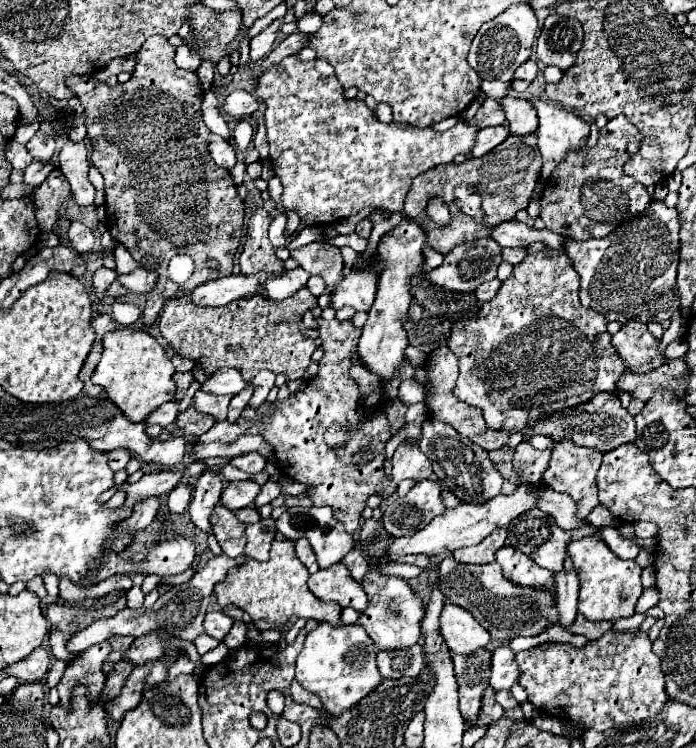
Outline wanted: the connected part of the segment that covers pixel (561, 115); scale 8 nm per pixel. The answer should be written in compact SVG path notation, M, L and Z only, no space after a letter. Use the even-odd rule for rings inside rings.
M533 100L533 106L537 108L539 116L539 150L543 156L543 170L541 178L547 180L557 164L565 160L567 154L575 152L579 146L583 146L589 138L589 124L575 116L573 112L567 112L565 108Z

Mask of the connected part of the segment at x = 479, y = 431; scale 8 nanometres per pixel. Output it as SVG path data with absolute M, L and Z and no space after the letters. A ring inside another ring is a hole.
M437 348L437 350L433 350L433 352L427 356L425 372L427 372L427 380L429 380L425 404L427 404L427 412L429 412L429 416L431 416L433 420L451 424L461 436L467 436L469 440L473 440L473 444L479 444L479 446L485 448L485 450L497 450L497 448L501 448L501 446L507 444L507 438L511 436L511 432L487 428L481 408L469 406L469 404L465 404L465 402L461 402L461 400L455 398L453 388L455 388L455 380L457 380L459 368L457 368L457 356L455 356L449 348Z

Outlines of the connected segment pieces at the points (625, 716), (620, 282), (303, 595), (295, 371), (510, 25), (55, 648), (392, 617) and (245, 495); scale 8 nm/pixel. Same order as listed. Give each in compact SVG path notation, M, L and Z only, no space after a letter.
M609 630L581 650L573 644L545 642L517 652L515 660L519 664L519 684L527 690L531 704L549 716L575 720L597 732L649 720L667 702L665 674L645 632L619 634Z
M651 202L649 208L615 228L605 238L591 238L585 242L577 240L567 240L565 250L573 262L573 268L581 276L581 290L579 298L581 304L587 308L597 310L599 314L605 316L607 322L663 322L673 316L673 312L679 310L679 292L675 284L677 276L677 262L679 262L679 220L677 220L677 210L667 208L663 202Z
M277 538L271 544L271 558L267 562L255 562L247 558L241 566L231 568L225 580L215 586L215 596L221 608L235 604L243 608L253 622L265 620L275 626L283 626L287 618L301 616L301 618L315 618L317 622L329 622L333 626L339 624L341 606L331 602L321 602L311 594L307 588L307 568L295 556L295 542L287 538Z
M301 288L295 292L295 296L283 302L251 296L219 308L195 306L185 295L165 306L163 314L159 316L159 330L177 350L177 354L193 360L195 366L199 366L199 370L207 376L223 368L235 368L241 372L245 382L253 380L259 370L271 370L275 374L285 372L287 380L297 380L303 376L317 348L313 340L301 336L297 322L305 310L315 306L315 302L317 298L307 288Z
M511 4L503 14L499 14L495 20L485 22L469 50L469 66L479 72L485 80L513 80L513 72L531 56L533 38L537 32L537 18L529 4Z
M49 604L45 610L45 616L51 624L49 632L49 644L51 654L59 660L73 660L75 654L65 650L65 642L71 638L71 634L85 626L85 608L83 606L69 606L69 604Z
M369 570L361 582L363 590L371 598L369 608L361 614L359 624L367 630L369 638L379 650L395 650L409 648L419 642L419 622L423 618L423 602L421 598L407 586L405 580L395 576L383 576L375 570Z
M243 480L243 482L229 482L227 488L221 492L221 502L225 508L229 510L239 510L245 506L251 506L253 500L257 498L261 486L257 482L251 480Z

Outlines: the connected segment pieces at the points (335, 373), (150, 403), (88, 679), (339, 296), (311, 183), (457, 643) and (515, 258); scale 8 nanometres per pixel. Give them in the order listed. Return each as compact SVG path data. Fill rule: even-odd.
M315 318L315 322L323 348L319 374L309 380L301 392L291 394L287 400L269 404L263 418L259 420L259 434L273 446L281 470L289 478L309 486L307 494L311 496L313 504L333 508L333 516L343 522L349 534L353 534L359 530L359 518L367 498L371 494L387 496L397 490L397 486L383 472L385 442L391 438L391 432L383 410L379 413L380 405L370 407L370 414L374 412L374 417L381 417L382 423L379 418L375 418L373 426L369 420L365 420L363 412L366 413L368 408L363 404L359 406L359 390L349 378L349 352L357 350L361 330L355 330L351 322L323 318ZM333 424L349 428L349 432L341 446L331 448L325 442L325 432Z
M121 328L107 332L107 336L103 338L103 346L103 356L91 380L93 384L105 388L109 400L113 400L129 420L143 422L149 416L149 412L175 398L175 368L169 356L165 354L165 348L157 342L157 338L147 334L145 330Z
M103 642L83 650L71 664L67 664L63 678L57 684L63 708L69 708L71 690L77 684L85 684L89 688L89 696L93 698L93 702L99 702L99 692L105 684L105 674L101 668L109 654L111 654L111 644Z
M373 268L351 270L343 282L337 286L331 306L337 310L341 306L351 306L357 312L367 312L375 300L377 290L377 272Z
M287 56L277 66L263 72L255 88L257 98L265 104L269 160L275 176L279 176L283 184L281 204L287 210L297 212L303 226L335 224L343 218L355 216L363 208L401 212L413 178L433 166L451 162L457 154L469 154L475 144L475 136L479 134L479 128L469 122L457 122L445 132L437 132L431 126L417 128L401 122L385 124L373 116L363 100L347 100L341 94L341 84L333 72L333 66L321 58L301 62L295 56Z
M445 604L441 612L441 636L453 654L467 654L483 648L491 636L471 612L455 604Z
M503 248L503 260L509 264L519 264L525 256L525 248Z

